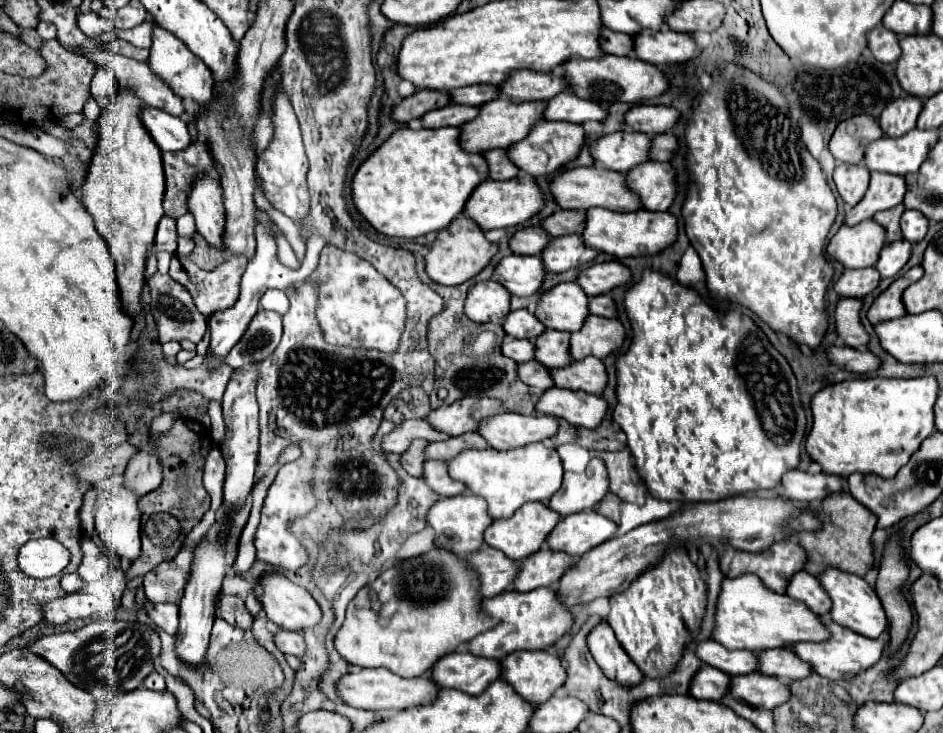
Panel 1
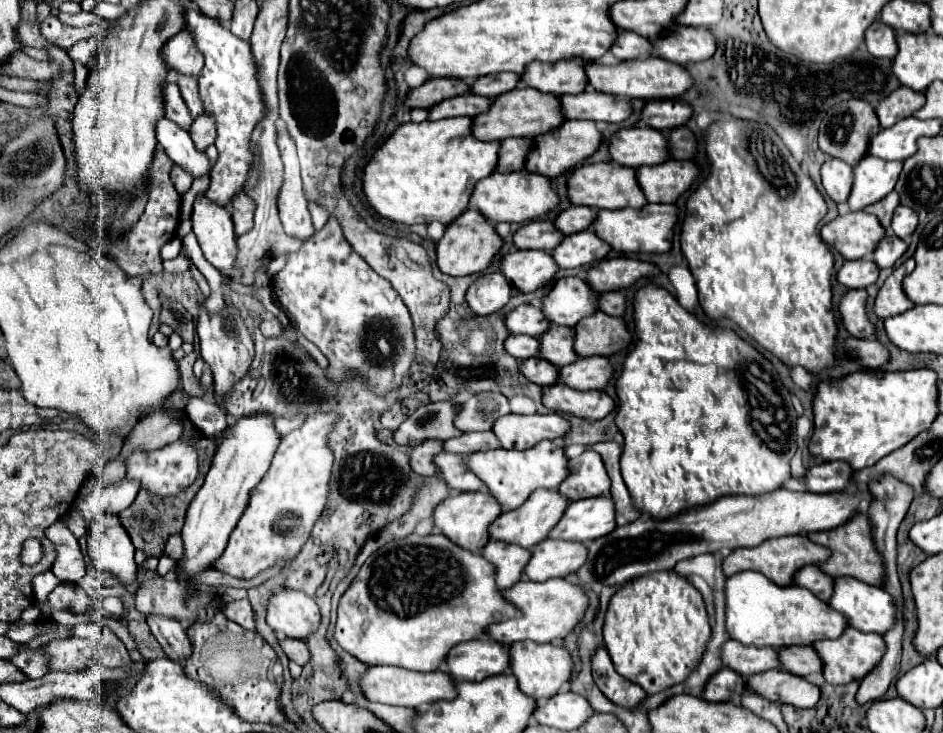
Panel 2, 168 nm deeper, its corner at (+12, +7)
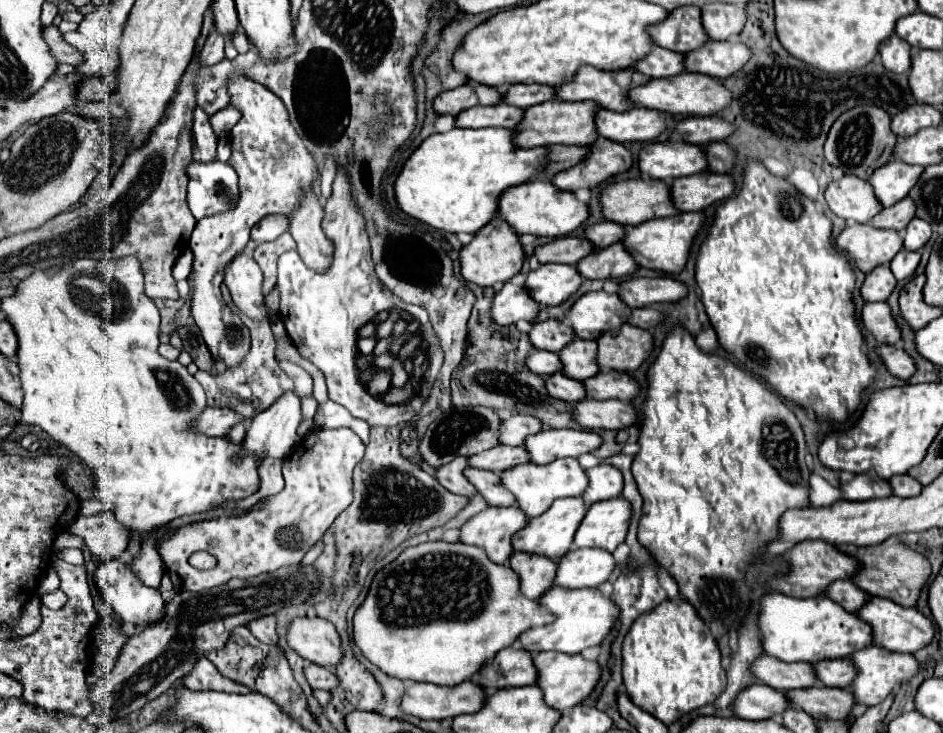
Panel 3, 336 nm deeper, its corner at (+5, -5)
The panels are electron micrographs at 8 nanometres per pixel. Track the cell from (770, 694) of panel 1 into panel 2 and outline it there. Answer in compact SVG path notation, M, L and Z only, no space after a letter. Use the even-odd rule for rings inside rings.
M764 671L758 675L748 677L748 689L756 691L758 695L776 701L776 703L790 703L794 707L814 707L820 699L820 687L812 685L804 677L792 675L788 671Z

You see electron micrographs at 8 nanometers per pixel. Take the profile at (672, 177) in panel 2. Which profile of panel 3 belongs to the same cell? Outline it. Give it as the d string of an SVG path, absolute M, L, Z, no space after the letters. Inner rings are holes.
M711 171L695 173L689 177L679 177L671 181L671 201L679 211L701 211L707 205L727 199L735 183L729 175L719 175Z

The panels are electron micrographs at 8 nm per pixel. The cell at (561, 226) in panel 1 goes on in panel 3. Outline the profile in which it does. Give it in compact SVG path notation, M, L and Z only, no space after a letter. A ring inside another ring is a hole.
M601 221L601 223L595 223L595 225L589 225L585 229L585 237L587 241L591 241L597 249L603 249L603 247L609 247L613 243L619 243L623 239L623 227L619 223L613 223L613 221Z

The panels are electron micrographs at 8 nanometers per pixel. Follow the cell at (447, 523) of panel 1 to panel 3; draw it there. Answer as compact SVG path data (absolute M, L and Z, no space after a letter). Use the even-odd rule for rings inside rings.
M487 507L459 529L459 541L483 549L493 563L503 563L513 553L513 533L523 529L527 521L519 507Z

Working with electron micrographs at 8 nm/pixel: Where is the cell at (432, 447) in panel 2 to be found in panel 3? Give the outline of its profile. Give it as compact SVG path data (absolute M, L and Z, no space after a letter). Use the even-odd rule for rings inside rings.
M455 457L451 463L435 469L435 479L451 493L471 497L475 495L475 487L463 477L463 469L467 467L467 457Z

